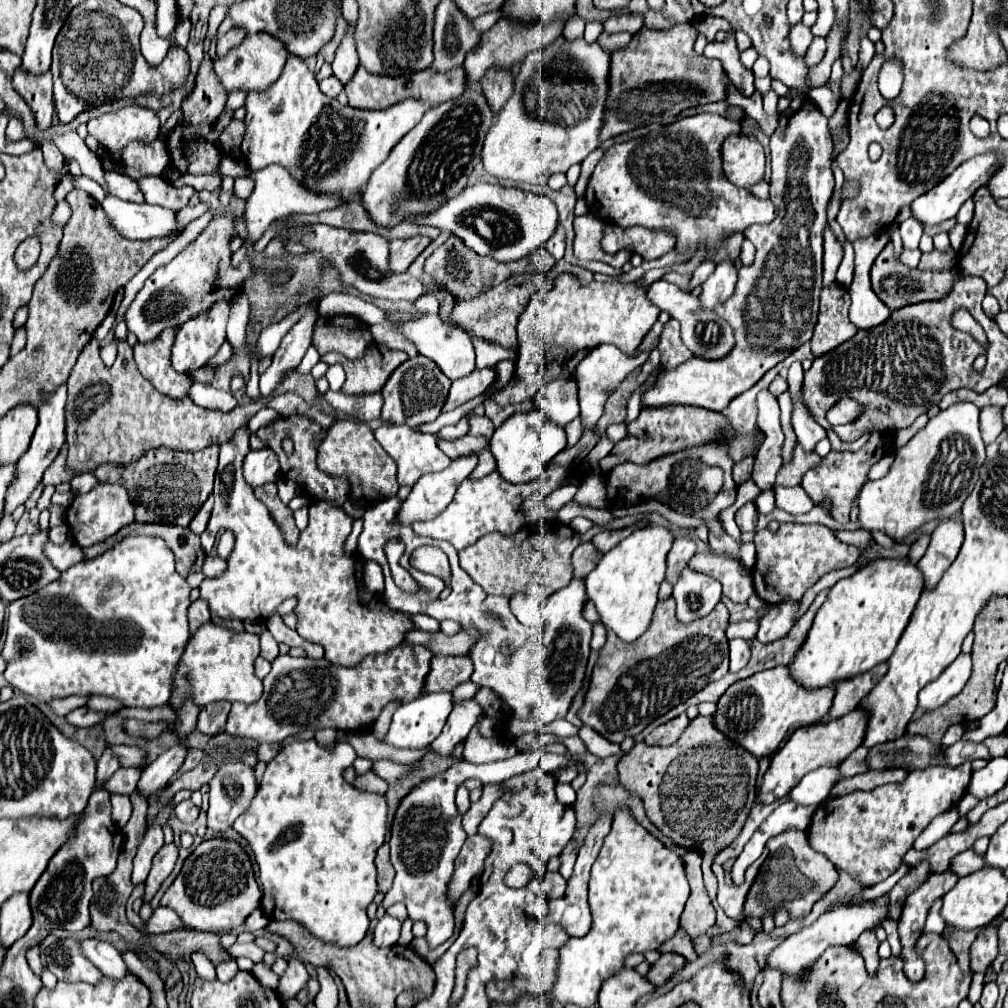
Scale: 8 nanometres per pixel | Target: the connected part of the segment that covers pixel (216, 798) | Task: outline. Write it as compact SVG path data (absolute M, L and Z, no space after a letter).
M235 762L235 764L223 764L215 772L215 776L209 782L211 798L209 798L209 810L207 810L207 826L215 832L227 830L243 810L251 804L257 792L257 782L253 768Z

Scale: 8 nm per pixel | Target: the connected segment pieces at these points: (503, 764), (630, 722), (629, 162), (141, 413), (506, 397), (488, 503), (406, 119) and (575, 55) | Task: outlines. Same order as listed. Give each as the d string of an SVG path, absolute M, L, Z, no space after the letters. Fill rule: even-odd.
M543 748L537 752L521 752L511 760L499 760L491 764L471 764L465 760L453 762L449 770L443 774L419 784L397 808L393 826L391 826L391 864L395 868L395 880L389 892L383 898L383 906L389 908L395 902L403 902L409 910L411 920L421 920L427 926L427 942L431 948L447 942L453 936L453 904L447 898L449 880L455 872L455 858L467 838L461 826L461 814L455 806L457 784L463 784L467 778L477 778L483 782L505 782L515 774L523 774L533 768L541 768L545 772L555 772L559 768L575 766L565 756L551 756Z
M673 598L657 602L653 622L649 630L631 644L625 644L621 638L615 638L611 630L607 630L607 642L599 650L599 660L591 672L589 690L585 694L585 702L577 716L585 726L591 726L609 742L619 744L627 736L637 736L645 726L649 726L655 718L669 712L673 706L685 702L689 696L705 688L709 682L723 678L729 670L729 646L725 638L725 628L729 624L729 612L723 602L715 606L715 610L691 624L681 624L673 614Z
M695 114L675 124L669 124L649 136L629 140L623 144L613 144L607 154L597 164L585 192L585 202L589 210L611 224L621 228L645 226L649 230L667 230L677 238L675 250L693 254L699 242L717 244L725 236L743 232L751 224L769 224L777 216L777 208L771 200L761 200L743 188L731 184L719 168L719 150L727 136L739 134L741 126L735 120L717 114Z
M119 342L119 354L111 368L107 368L99 360L99 344L87 344L81 352L77 364L71 370L67 380L69 400L65 408L65 436L69 442L69 458L67 464L75 472L93 472L103 462L113 464L131 464L139 460L151 448L171 448L183 452L203 450L213 444L229 442L235 436L239 426L245 426L261 408L273 408L281 416L303 414L323 428L331 426L337 418L321 412L315 404L307 404L297 394L283 394L271 400L259 398L259 402L249 402L245 406L237 406L233 412L213 412L207 408L195 406L189 398L173 400L165 394L159 394L151 382L147 382L135 362L133 350L127 342Z
M559 274L555 282L551 292L533 294L519 318L515 380L493 396L497 404L519 404L533 398L545 382L573 378L577 364L599 344L615 344L623 354L633 356L661 312L649 302L645 284L590 282L579 286L579 280L571 274Z
M547 466L547 470L537 480L527 482L527 484L511 484L511 482L503 480L497 472L491 472L483 478L477 478L477 480L469 478L457 488L453 502L439 516L435 516L431 522L415 522L415 526L411 526L411 528L419 536L431 536L435 540L445 540L455 550L463 550L463 548L475 544L481 536L485 536L489 532L515 534L527 522L525 514L521 510L523 500L527 500L535 492L549 496L551 492L555 492L561 486L569 486L569 484L577 486L579 476L581 476L579 468L569 470L565 466Z
M289 56L279 80L263 92L249 92L247 96L247 132L241 152L251 170L261 170L269 164L285 164L293 178L315 192L337 192L351 198L367 184L371 172L389 156L391 148L415 128L423 114L421 100L403 100L387 110L355 110L341 106L339 100L323 96L315 74L307 64Z
M563 36L551 46L531 52L521 62L521 72L515 78L515 92L499 110L483 146L485 170L501 180L529 182L547 186L547 180L555 172L567 172L573 164L581 164L589 152L599 148L599 130L603 128L603 106L607 100L611 54L607 54L597 42L585 42L577 38L573 42ZM513 140L545 140L545 142L513 142Z

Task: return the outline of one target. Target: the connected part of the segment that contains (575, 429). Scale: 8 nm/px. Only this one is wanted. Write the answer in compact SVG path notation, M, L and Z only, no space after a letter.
M577 416L575 420L571 420L565 428L567 432L567 446L575 446L579 442L579 438L583 436L583 426L581 426L581 416Z

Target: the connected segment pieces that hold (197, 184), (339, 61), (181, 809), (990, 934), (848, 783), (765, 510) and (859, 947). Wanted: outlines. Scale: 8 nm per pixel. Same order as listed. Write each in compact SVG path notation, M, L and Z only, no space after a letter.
M185 174L179 180L173 180L171 186L181 188L181 186L193 186L197 192L199 190L219 190L221 186L221 178L217 174L199 174L199 176L191 176Z
M355 26L347 28L347 34L345 34L345 38L343 38L339 50L337 50L337 56L335 56L333 64L331 64L335 78L339 78L339 82L341 82L343 86L347 86L347 82L355 76L355 70L357 70L357 66L359 66L353 32L355 32Z
M183 800L175 806L175 814L181 822L195 822L199 816L199 808L191 800Z
M989 926L981 932L981 936L971 946L971 970L985 974L997 954L999 954L997 952L997 930Z
M893 768L893 770L869 770L865 774L853 776L853 778L843 778L843 782L839 782L833 790L831 790L831 798L843 796L843 794L851 794L855 790L873 790L877 786L883 784L899 784L903 782L907 776L905 770L901 768Z
M761 492L753 502L755 502L755 508L759 510L759 514L769 514L775 508L773 492Z
M867 930L859 936L859 940L855 942L853 946L865 960L867 964L867 972L869 974L875 974L877 966L879 966L879 956L877 956L877 944L875 944L875 932L873 930Z

